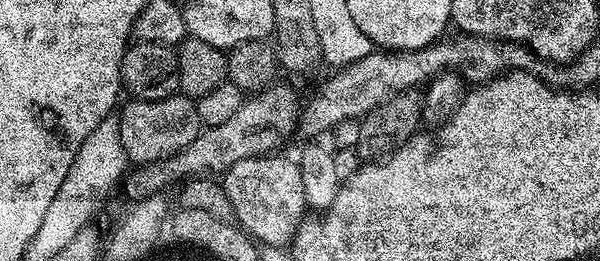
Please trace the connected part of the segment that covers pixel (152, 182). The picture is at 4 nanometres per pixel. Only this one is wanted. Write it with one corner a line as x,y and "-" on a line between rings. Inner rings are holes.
271,87
249,96
227,122
203,128
196,139
176,155
147,165
134,165
121,182
120,189
131,197
131,202
137,203
165,194
169,185
177,186
195,177
216,177
225,174
242,159
277,152
293,131
295,133
300,119
300,105
298,107
297,101
291,99
286,90
278,88

